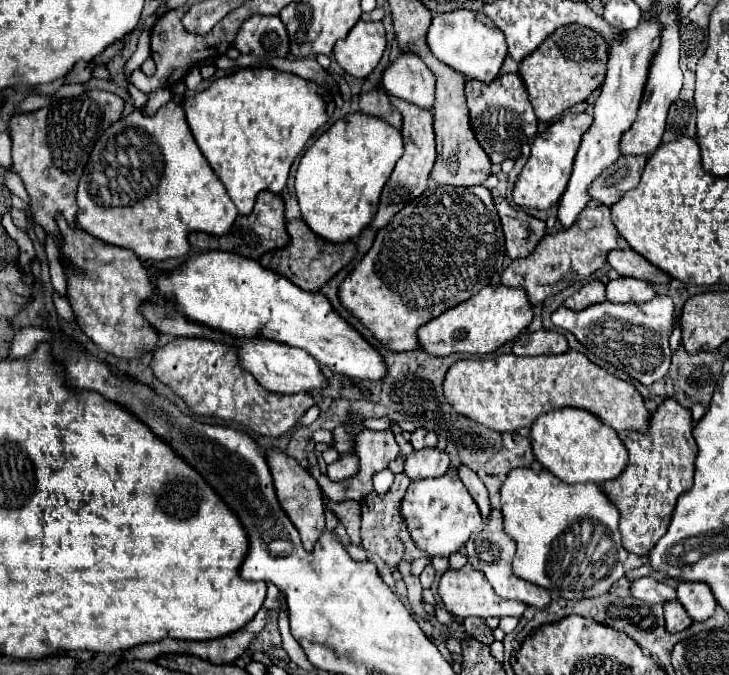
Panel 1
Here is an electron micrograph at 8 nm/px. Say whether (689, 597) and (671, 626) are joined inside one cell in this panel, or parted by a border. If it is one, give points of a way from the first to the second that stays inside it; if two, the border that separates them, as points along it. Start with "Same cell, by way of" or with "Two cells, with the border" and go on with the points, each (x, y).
Two cells, with the border (677, 599), (678, 601), (680, 601), (680, 603), (682, 603), (684, 609), (688, 612), (688, 615), (690, 615), (692, 621), (695, 624)

